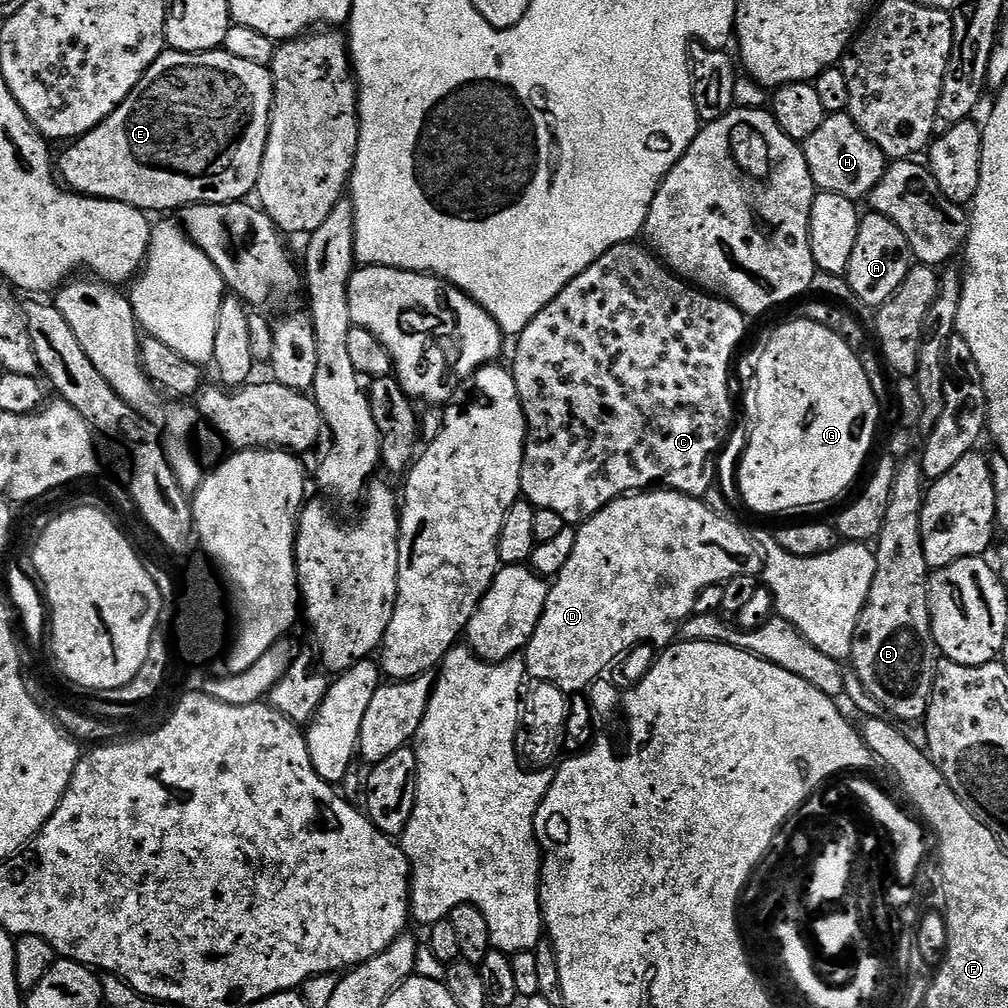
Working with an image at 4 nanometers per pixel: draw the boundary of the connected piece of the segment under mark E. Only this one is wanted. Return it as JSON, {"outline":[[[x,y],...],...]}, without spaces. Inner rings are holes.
{"outline":[[[165,50],[161,56],[156,59],[154,66],[150,66],[142,74],[142,78],[138,82],[138,86],[134,86],[134,90],[130,90],[130,94],[126,99],[120,103],[118,110],[114,110],[114,114],[110,114],[101,124],[94,126],[94,130],[90,130],[84,136],[77,136],[75,140],[71,141],[67,145],[68,148],[64,153],[59,153],[58,156],[58,176],[61,181],[71,191],[78,192],[82,196],[96,196],[100,200],[113,200],[114,202],[122,202],[123,204],[129,204],[135,208],[140,209],[145,214],[153,214],[152,212],[164,212],[160,214],[172,214],[177,210],[183,210],[188,207],[189,204],[229,204],[235,200],[244,200],[251,197],[256,190],[256,183],[258,182],[258,174],[262,170],[262,154],[266,154],[266,138],[268,137],[268,131],[270,130],[270,114],[272,113],[272,73],[263,64],[255,64],[254,62],[246,62],[242,58],[234,58],[234,54],[225,52],[223,50],[217,50],[214,52],[173,52],[171,50]]]}

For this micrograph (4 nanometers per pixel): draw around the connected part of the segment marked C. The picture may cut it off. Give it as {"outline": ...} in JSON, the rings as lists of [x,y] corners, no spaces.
{"outline":[[[629,242],[627,244],[619,244],[610,249],[606,254],[602,254],[602,258],[598,258],[588,269],[582,274],[578,274],[578,278],[574,278],[569,284],[561,290],[549,303],[532,319],[530,326],[526,326],[526,330],[522,330],[516,344],[516,357],[510,363],[510,371],[516,389],[518,390],[518,398],[520,405],[524,411],[524,457],[522,458],[520,470],[520,494],[523,499],[527,500],[533,508],[541,513],[553,512],[554,515],[568,526],[579,526],[588,520],[594,514],[598,514],[608,505],[611,500],[618,500],[622,496],[635,494],[641,490],[651,489],[653,486],[663,486],[665,489],[681,492],[687,496],[695,496],[703,498],[706,490],[714,485],[712,478],[712,455],[720,448],[720,439],[724,436],[724,431],[728,428],[728,419],[732,416],[732,400],[728,397],[728,367],[732,364],[732,355],[736,352],[736,347],[744,340],[744,323],[746,317],[739,308],[735,308],[729,300],[712,295],[711,292],[703,291],[694,284],[688,283],[687,280],[680,279],[671,268],[665,266],[647,247],[639,248],[639,243]]]}

